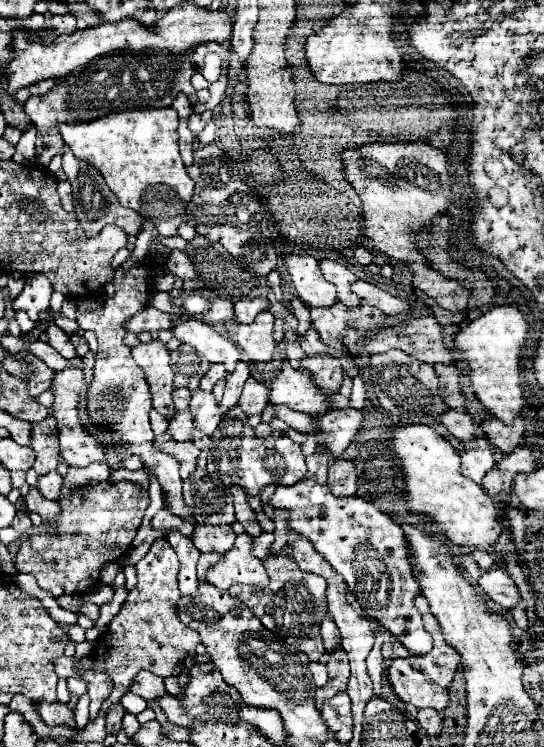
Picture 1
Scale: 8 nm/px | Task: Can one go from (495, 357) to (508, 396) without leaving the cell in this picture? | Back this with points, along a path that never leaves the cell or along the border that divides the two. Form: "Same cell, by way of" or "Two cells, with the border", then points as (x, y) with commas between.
Same cell, by way of (498, 377)

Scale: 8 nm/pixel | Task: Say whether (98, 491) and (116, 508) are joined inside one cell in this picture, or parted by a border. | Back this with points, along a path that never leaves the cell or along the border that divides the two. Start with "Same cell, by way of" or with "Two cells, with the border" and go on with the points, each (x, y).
Same cell, by way of (106, 501)

